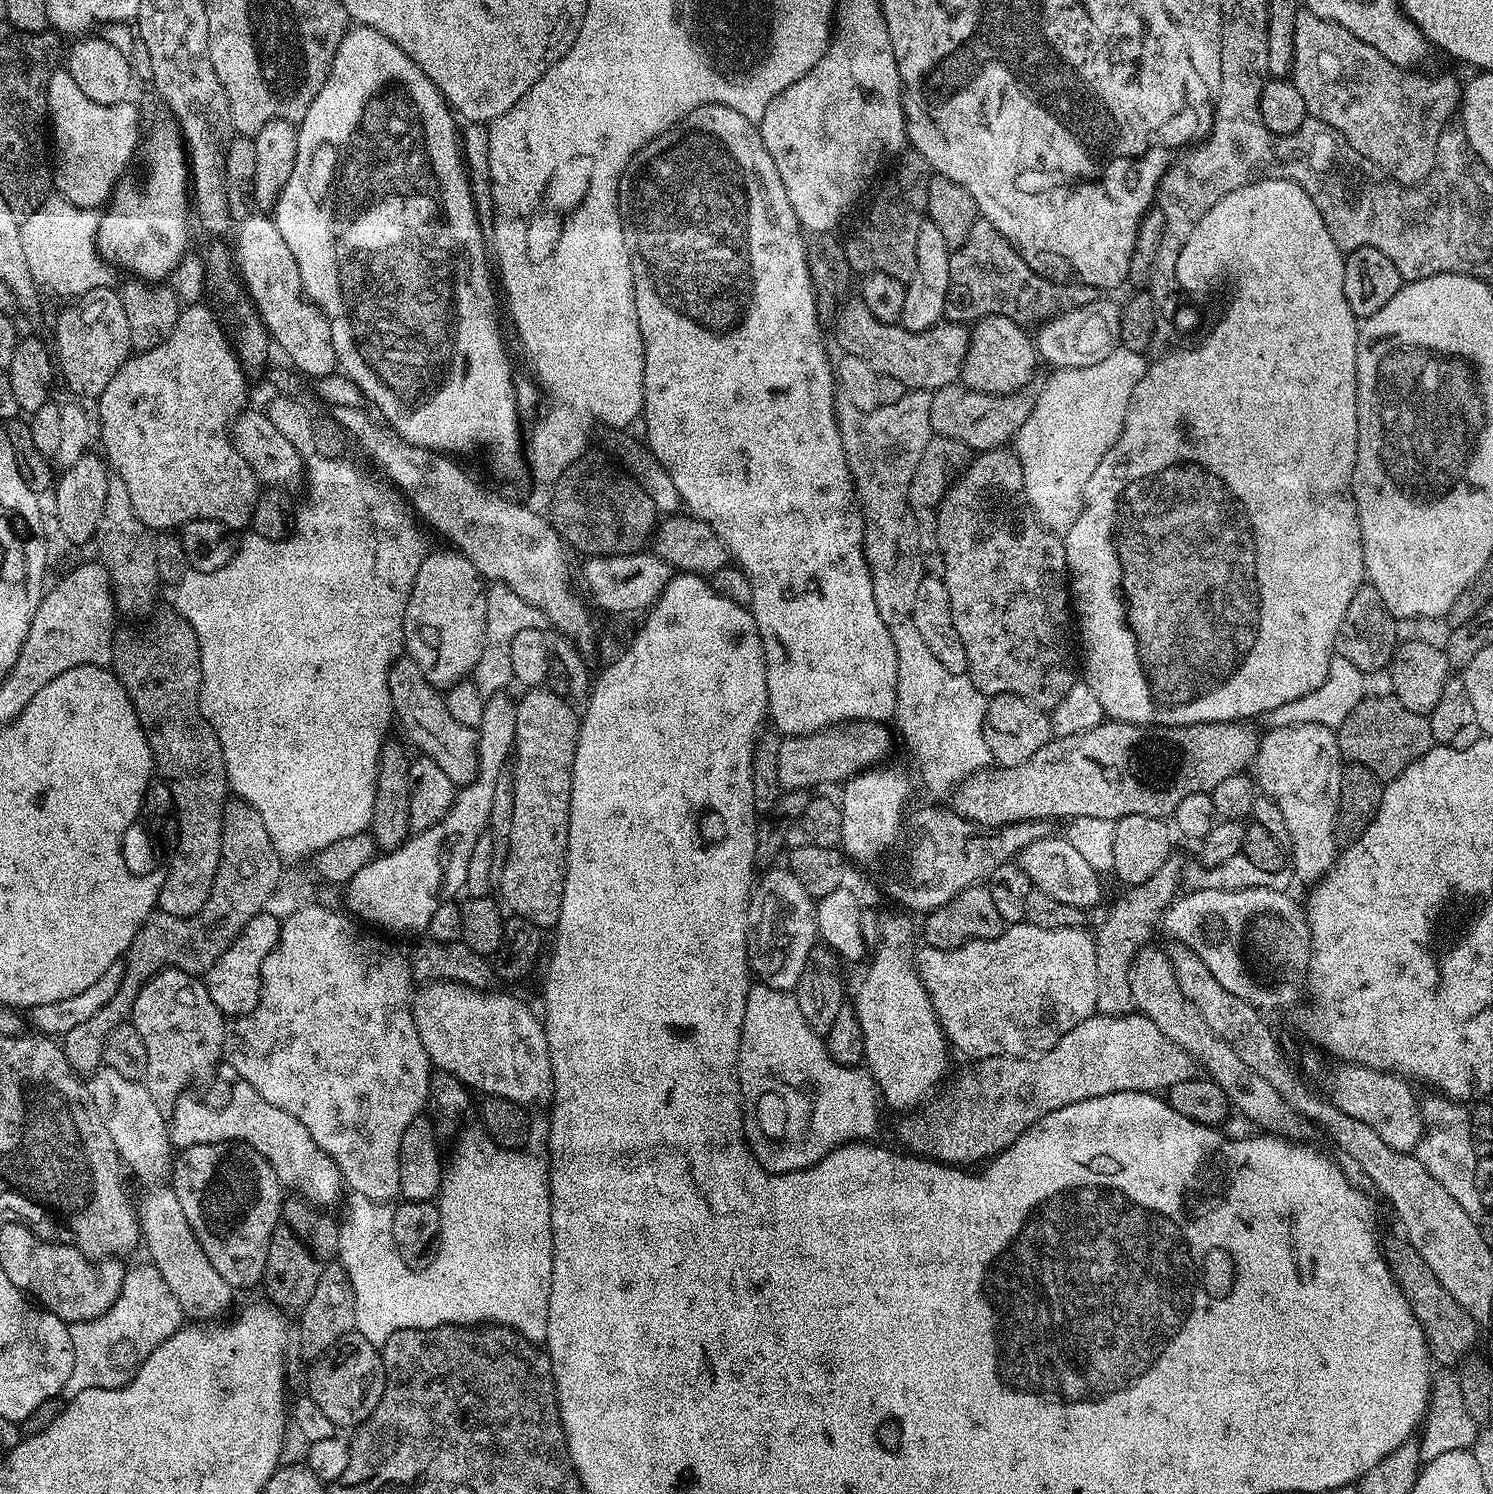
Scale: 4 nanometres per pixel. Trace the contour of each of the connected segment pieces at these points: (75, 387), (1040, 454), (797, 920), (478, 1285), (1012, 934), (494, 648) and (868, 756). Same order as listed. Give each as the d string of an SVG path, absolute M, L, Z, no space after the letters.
M111 287L95 288L85 296L73 299L72 304L56 320L56 348L54 344L54 360L58 365L59 375L68 382L73 397L92 396L98 398L106 386L110 386L110 378L118 374L118 370L133 355L134 349L130 342L130 326L126 323L126 310L120 301L120 292Z
M1117 346L1102 358L1102 362L1094 362L1094 366L1055 369L1044 389L1038 392L1034 410L1028 412L1026 422L1022 422L1015 434L1014 451L1022 466L1024 495L1045 528L1067 530L1078 518L1080 509L1084 507L1086 482L1090 482L1094 470L1098 470L1098 462L1106 458L1110 446L1118 442L1126 422L1130 394L1134 394L1134 386L1138 386L1148 373L1148 366L1145 353Z
M787 867L772 868L755 881L748 902L748 967L757 981L779 992L792 992L810 950L817 947L816 905L806 886Z
M475 1126L476 1128L468 1128L460 1136L460 1141L456 1144L456 1149L452 1152L452 1157L447 1157L446 1167L444 1169L444 1180L440 1183L440 1194L438 1197L438 1207L440 1209L440 1221L442 1222L442 1230L440 1231L440 1249L434 1258L434 1262L430 1262L430 1266L421 1268L419 1270L406 1266L406 1262L402 1262L402 1258L398 1254L398 1250L394 1246L394 1234L392 1233L392 1212L387 1203L371 1200L366 1198L366 1194L358 1194L354 1191L349 1191L346 1196L346 1204L348 1200L348 1209L344 1212L344 1220L339 1221L340 1225L340 1247L338 1249L338 1263L343 1268L344 1273L350 1278L350 1286L354 1290L354 1322L356 1323L355 1331L362 1338L366 1338L366 1342L383 1346L386 1338L390 1338L390 1334L394 1334L398 1330L406 1330L407 1328L437 1328L443 1324L450 1324L453 1326L488 1326L496 1325L506 1328L513 1328L518 1334L522 1334L527 1340L533 1342L546 1341L546 1322L548 1321L548 1303L550 1302L550 1278L552 1277L552 1219L550 1218L550 1190L548 1189L548 1161L543 1155L535 1156L532 1152L516 1152L515 1147L503 1148L500 1144L496 1144L490 1137L484 1133L483 1127Z
M1027 922L1009 924L1005 927L1002 934L989 940L967 940L962 946L957 948L929 948L921 947L915 953L916 968L920 971L922 982L928 991L928 997L932 1003L934 1014L942 1026L945 1036L948 1038L949 1045L956 1048L964 1056L969 1056L969 1061L975 1062L994 1058L995 1056L1019 1056L1021 1058L1031 1057L1033 1054L1048 1052L1055 1046L1078 1022L1086 1022L1086 1018L1097 1015L1096 995L1098 986L1096 985L1096 942L1091 935L1084 933L1083 927L1079 928L1043 928L1034 926Z
M499 582L493 583L487 589L486 606L486 638L484 650L472 675L478 690L485 698L501 693L508 684L513 683L513 666L510 664L509 642L516 630L538 629L547 627L547 620L540 608L532 607L525 599L514 594L509 587Z
M871 720L845 722L823 732L815 732L809 736L789 736L781 739L778 750L778 778L781 789L802 788L812 790L815 784L832 784L843 782L858 772L863 772L879 765L880 760L892 744L883 732L879 723Z

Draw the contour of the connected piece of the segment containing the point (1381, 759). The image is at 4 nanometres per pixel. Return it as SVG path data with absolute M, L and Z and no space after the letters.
M1391 694L1365 695L1354 706L1354 710L1347 714L1346 720L1335 729L1335 733L1341 757L1353 764L1366 766L1366 770L1370 770L1381 782L1390 781L1398 774L1402 774L1406 770L1406 766L1410 766L1415 760L1421 760L1434 747L1428 716L1414 714L1414 710L1406 710L1406 706L1402 706L1402 702L1398 702Z

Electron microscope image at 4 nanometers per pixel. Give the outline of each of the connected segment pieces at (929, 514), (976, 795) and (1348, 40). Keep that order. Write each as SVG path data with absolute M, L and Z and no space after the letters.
M933 435L932 440L922 450L922 458L914 470L914 478L910 482L908 491L908 509L912 512L914 522L918 526L918 546L920 556L924 560L924 571L928 574L940 574L944 571L944 559L936 541L936 509L940 507L940 500L949 488L960 479L974 459L971 448L967 448L954 438Z
M1109 719L1082 734L1048 740L1042 750L1030 754L1026 762L1018 762L1018 766L989 766L982 772L975 772L963 784L952 789L950 807L962 818L987 828L1000 828L1003 824L1016 824L1022 820L1064 822L1076 818L1096 818L1115 822L1130 814L1168 818L1175 813L1182 798L1195 792L1211 793L1218 782L1247 773L1253 767L1256 752L1260 749L1260 736L1252 726L1248 722L1145 726Z
M1307 10L1297 12L1294 22L1290 79L1294 86L1298 86L1298 94L1302 94L1302 102L1306 102L1306 110L1311 119L1326 122L1331 128L1338 130L1338 134L1342 134L1342 138L1346 138L1346 142L1350 142L1350 146L1354 146L1354 150L1362 154L1362 158L1370 158L1370 162L1374 162L1374 166L1381 168L1390 179L1397 180L1399 184L1405 186L1419 186L1431 177L1432 169L1436 167L1436 152L1440 149L1440 135L1444 128L1449 127L1451 120L1448 119L1451 116L1453 119L1457 115L1462 95L1461 81L1456 81L1454 77L1419 76L1416 70L1409 70L1407 67L1390 62L1377 48L1362 42L1362 38L1354 38L1354 34L1346 30L1346 26L1338 26L1326 18L1318 18L1318 14Z

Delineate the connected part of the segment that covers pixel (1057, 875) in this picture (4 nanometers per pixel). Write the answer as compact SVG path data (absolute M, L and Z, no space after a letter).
M1049 834L1030 842L1030 846L1020 851L1018 863L1020 869L1030 878L1035 891L1050 894L1050 898L1055 898L1057 902L1066 902L1066 906L1089 910L1100 900L1101 873L1078 854L1063 835Z

